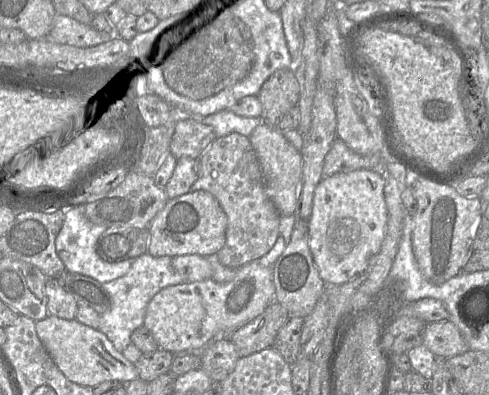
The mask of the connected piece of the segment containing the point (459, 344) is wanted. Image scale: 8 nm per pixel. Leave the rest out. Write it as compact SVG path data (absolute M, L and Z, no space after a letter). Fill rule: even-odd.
M450 320L427 323L422 345L436 357L450 358L468 350L460 331Z

